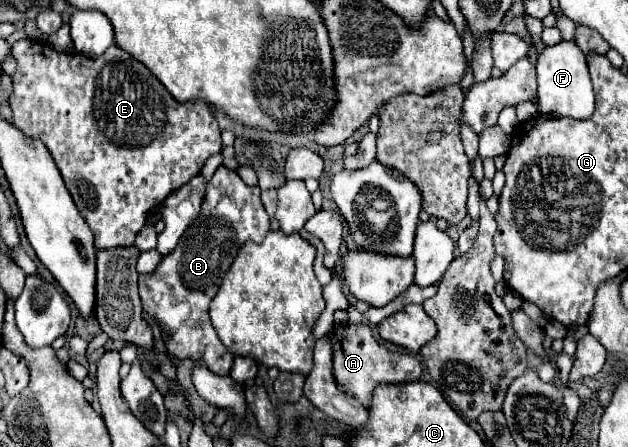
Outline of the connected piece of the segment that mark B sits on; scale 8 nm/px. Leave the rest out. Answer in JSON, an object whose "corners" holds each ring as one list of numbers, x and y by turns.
{"corners":[[219,166,209,180,199,216,203,216,203,222,185,230,177,248,161,258,157,270,139,276,139,296,143,302,143,314,161,328,167,354,179,360,201,362,211,372,229,376,235,356,223,348,209,318,209,304,219,292,219,284,243,244,247,240,259,244,271,230,271,218,261,202,259,188,247,186,237,170,225,166]]}

